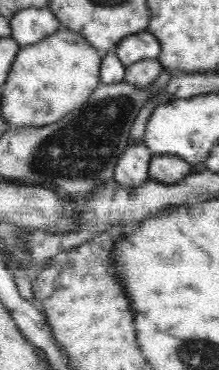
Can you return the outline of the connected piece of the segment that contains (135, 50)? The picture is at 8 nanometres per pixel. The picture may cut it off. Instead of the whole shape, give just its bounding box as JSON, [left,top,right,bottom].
[112,29,161,65]

